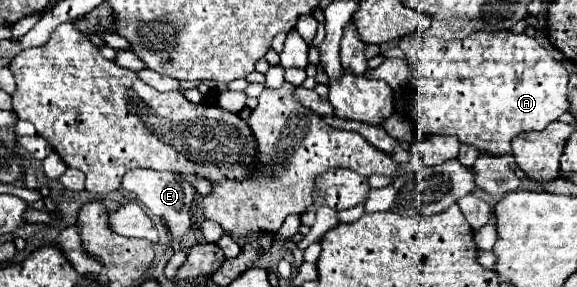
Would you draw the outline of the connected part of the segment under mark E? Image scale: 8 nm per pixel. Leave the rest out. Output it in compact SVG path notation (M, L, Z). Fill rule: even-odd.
M137 169L137 171L129 171L125 175L123 189L133 191L137 195L137 199L149 209L149 213L161 219L161 223L165 225L165 229L171 237L183 237L191 229L189 209L197 197L197 193L183 175L173 175L169 171L157 173L157 171L149 171L149 169Z

